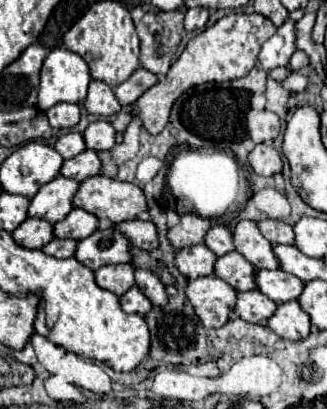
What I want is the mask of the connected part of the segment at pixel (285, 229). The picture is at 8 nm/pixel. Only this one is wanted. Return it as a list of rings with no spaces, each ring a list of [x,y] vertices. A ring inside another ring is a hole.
[[[266,218],[258,222],[258,228],[264,234],[264,238],[268,238],[272,244],[294,244],[294,230],[282,220]]]

